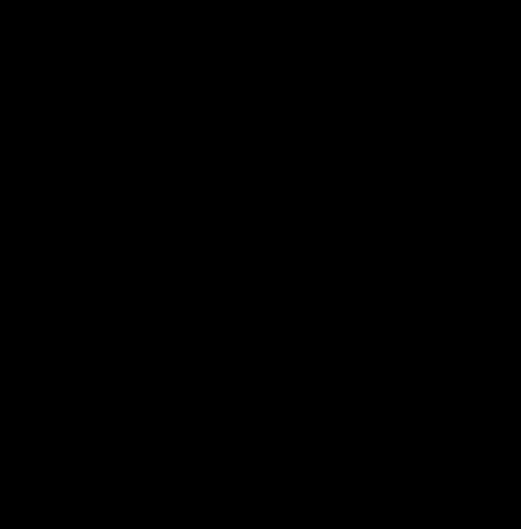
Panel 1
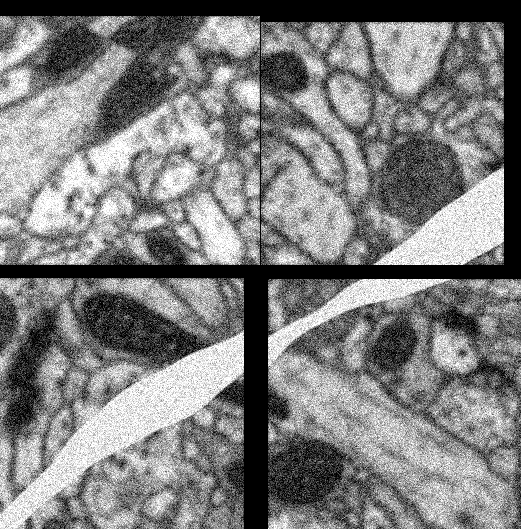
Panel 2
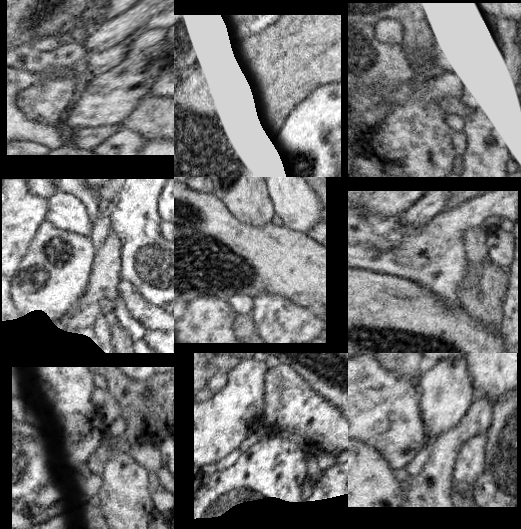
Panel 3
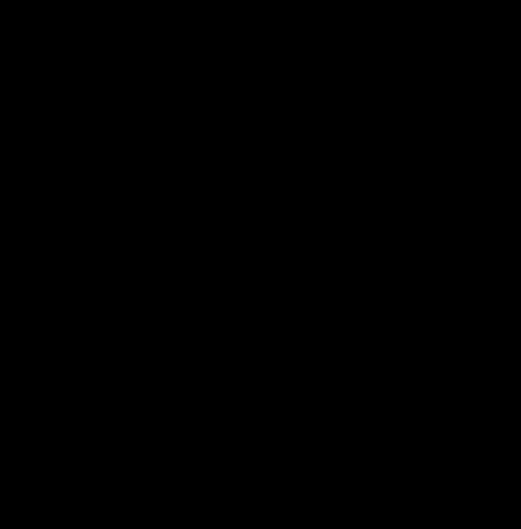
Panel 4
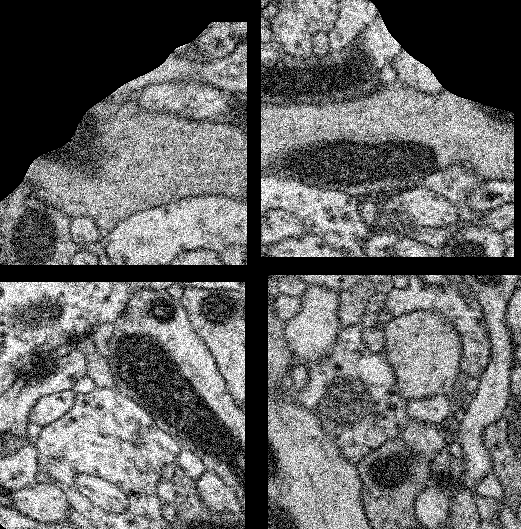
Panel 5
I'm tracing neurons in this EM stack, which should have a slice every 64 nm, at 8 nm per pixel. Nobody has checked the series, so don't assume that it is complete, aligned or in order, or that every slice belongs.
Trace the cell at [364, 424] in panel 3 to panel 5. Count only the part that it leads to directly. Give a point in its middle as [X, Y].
[457, 302]

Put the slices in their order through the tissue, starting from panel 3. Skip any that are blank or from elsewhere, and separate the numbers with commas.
3, 5, 2

